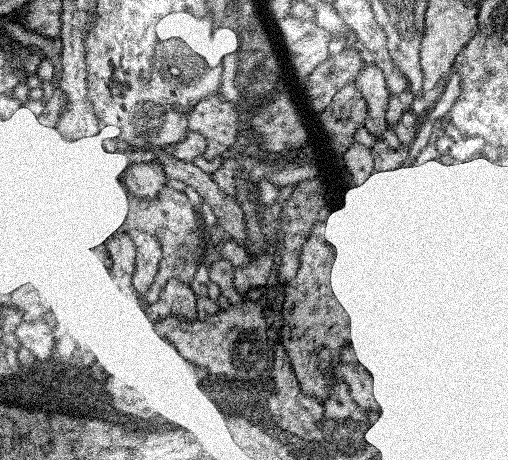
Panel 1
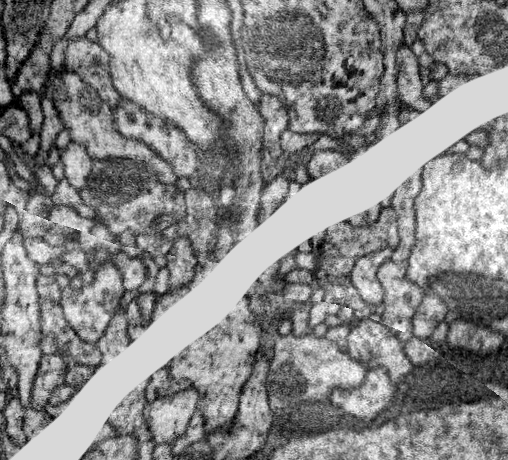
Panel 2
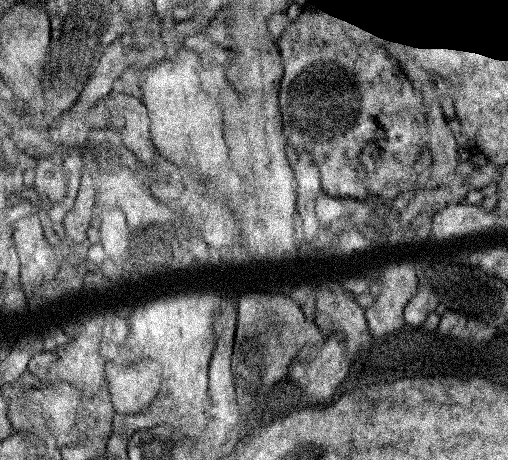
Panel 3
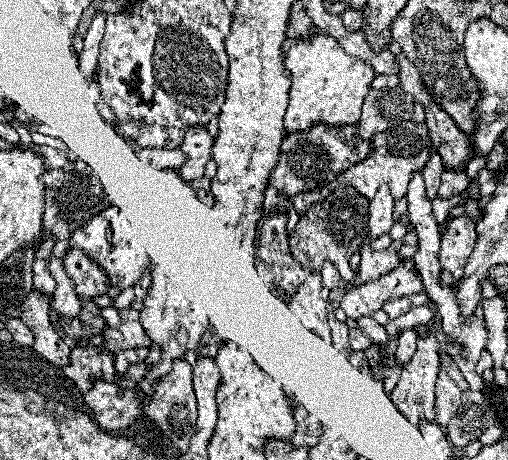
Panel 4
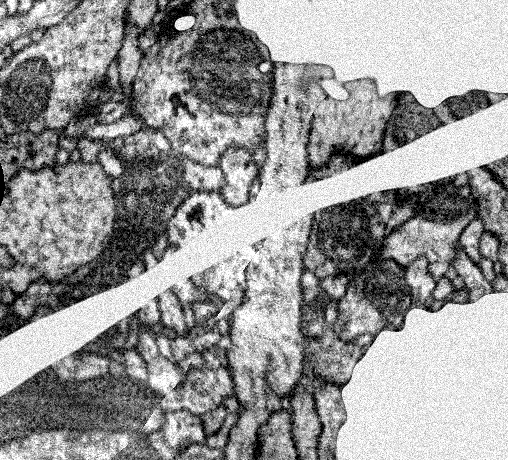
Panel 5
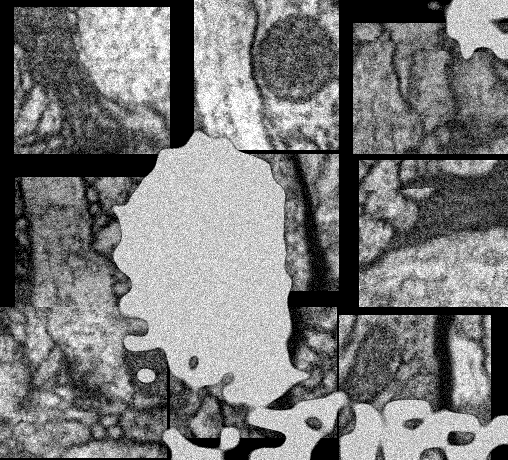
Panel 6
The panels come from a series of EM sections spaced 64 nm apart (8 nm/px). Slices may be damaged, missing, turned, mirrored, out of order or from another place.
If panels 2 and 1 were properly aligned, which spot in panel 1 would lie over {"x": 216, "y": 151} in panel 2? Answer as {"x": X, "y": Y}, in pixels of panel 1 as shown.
{"x": 283, "y": 143}

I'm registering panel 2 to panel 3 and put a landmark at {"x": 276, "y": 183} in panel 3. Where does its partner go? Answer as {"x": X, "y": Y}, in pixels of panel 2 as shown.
{"x": 243, "y": 126}

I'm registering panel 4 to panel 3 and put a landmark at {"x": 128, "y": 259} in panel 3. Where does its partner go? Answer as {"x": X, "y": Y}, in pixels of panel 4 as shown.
{"x": 368, "y": 226}

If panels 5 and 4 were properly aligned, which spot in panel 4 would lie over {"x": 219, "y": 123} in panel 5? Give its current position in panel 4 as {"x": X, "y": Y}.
{"x": 176, "y": 114}

